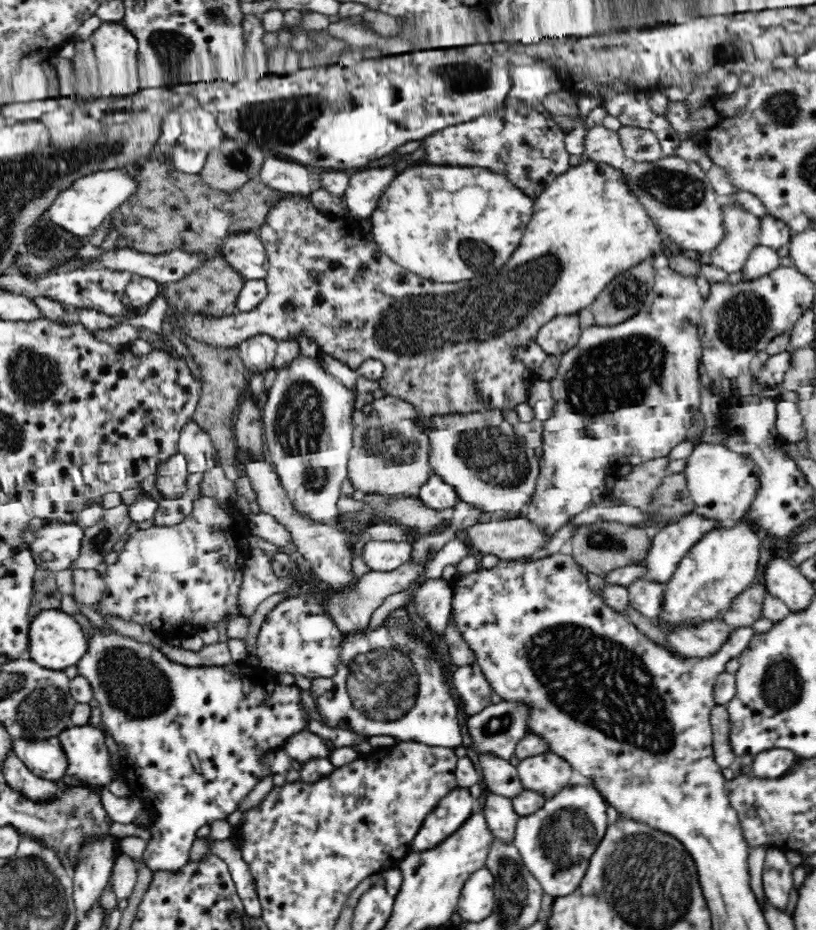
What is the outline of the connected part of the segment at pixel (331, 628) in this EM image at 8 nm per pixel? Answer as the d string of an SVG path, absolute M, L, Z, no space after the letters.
M309 589L304 596L288 596L267 614L258 632L255 652L263 672L329 677L334 674L342 638L334 622L322 612L314 590Z

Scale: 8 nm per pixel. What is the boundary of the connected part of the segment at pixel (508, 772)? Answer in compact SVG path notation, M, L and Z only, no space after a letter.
M483 755L480 761L489 791L511 800L514 795L524 790L518 781L516 767L508 761L496 759L492 755Z

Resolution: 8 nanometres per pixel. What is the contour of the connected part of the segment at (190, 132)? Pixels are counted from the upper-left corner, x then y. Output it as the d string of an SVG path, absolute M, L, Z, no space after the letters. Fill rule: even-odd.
M198 107L184 116L183 132L180 144L184 144L184 148L204 148L204 152L212 152L212 148L220 148L220 144L224 142L224 131L217 123L216 116L200 112Z

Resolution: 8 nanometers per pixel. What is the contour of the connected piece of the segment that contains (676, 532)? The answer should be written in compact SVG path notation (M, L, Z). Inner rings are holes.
M692 512L658 528L656 531L651 531L649 547L644 560L641 563L627 564L622 568L614 569L613 572L608 572L605 582L627 586L642 579L663 584L670 582L680 560L687 555L687 552L703 537L705 532L714 528L718 523L718 521L706 520Z

